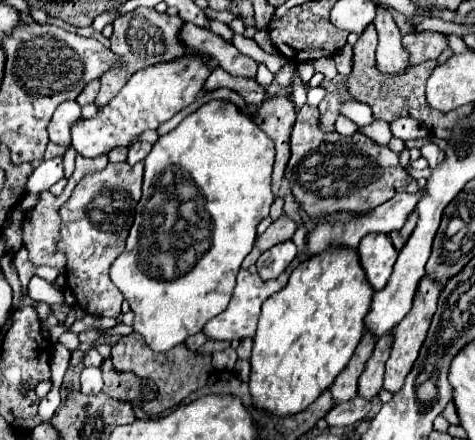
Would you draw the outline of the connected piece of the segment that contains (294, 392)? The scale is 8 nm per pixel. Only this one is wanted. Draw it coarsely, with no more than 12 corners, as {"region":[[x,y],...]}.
{"region":[[357,248],[301,262],[263,302],[253,404],[307,408],[371,306]]}

